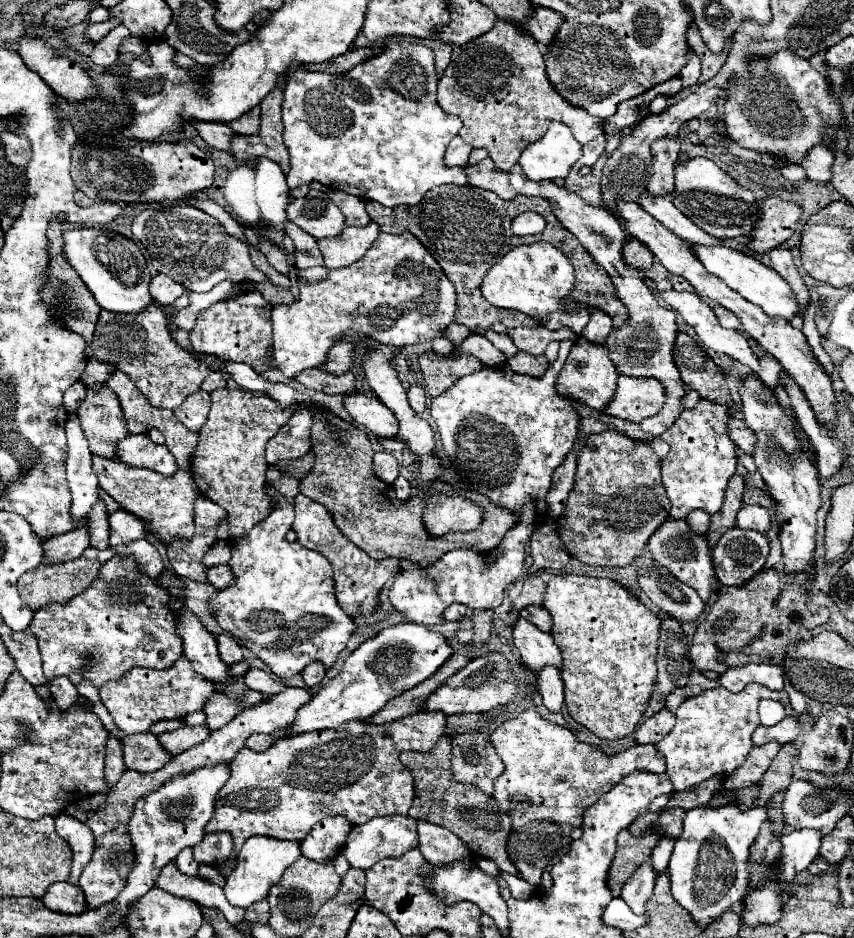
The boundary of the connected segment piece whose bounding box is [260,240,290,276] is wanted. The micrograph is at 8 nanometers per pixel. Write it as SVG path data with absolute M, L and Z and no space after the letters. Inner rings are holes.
M260 240L260 250L262 250L262 254L268 258L268 262L270 262L280 274L286 274L286 276L288 276L290 266L288 266L288 260L286 260L286 254L284 254L278 246L272 246L272 244Z

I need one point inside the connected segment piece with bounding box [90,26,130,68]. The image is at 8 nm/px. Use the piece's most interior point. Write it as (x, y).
(105, 52)

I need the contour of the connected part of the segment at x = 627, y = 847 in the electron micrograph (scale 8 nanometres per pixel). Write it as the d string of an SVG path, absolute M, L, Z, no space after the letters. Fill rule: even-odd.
M656 826L646 830L642 836L634 836L628 828L618 834L618 852L608 876L608 886L614 896L620 896L622 886L628 882L632 872L640 868L640 864L651 855L662 838L668 838L668 832L656 832Z

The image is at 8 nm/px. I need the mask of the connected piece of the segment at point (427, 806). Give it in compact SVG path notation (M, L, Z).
M446 734L436 742L430 752L404 752L400 756L402 764L412 772L416 788L416 798L412 802L412 808L408 810L408 816L412 816L414 820L428 820L430 824L448 828L458 838L462 838L462 842L472 850L474 858L490 858L500 870L520 876L506 854L510 818L496 806L492 796L480 792L472 784L456 782L450 770L450 758L450 736Z

